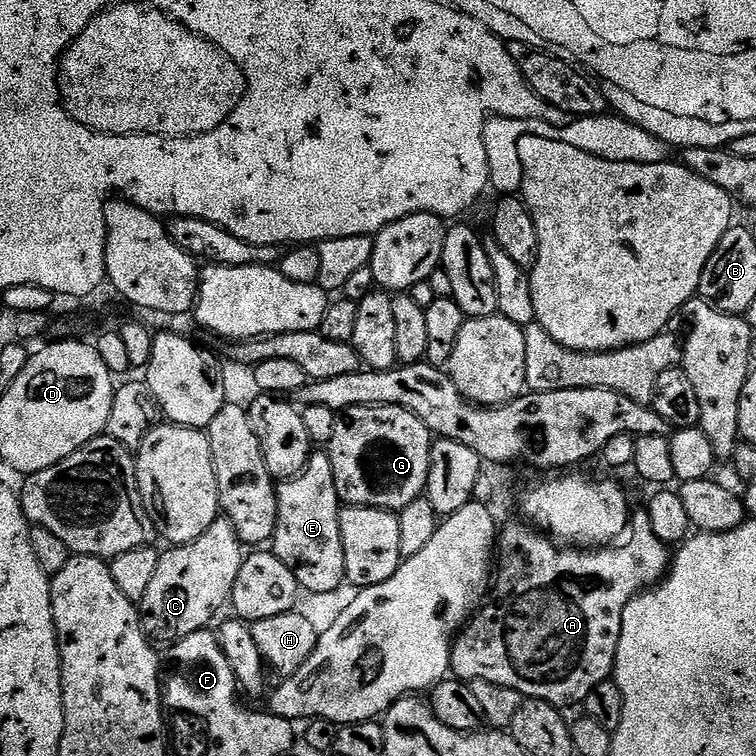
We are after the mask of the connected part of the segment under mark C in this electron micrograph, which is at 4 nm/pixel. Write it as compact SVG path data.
M217 518L210 526L210 530L206 530L206 534L202 534L202 538L189 544L169 547L167 550L161 551L158 571L154 574L149 589L146 590L146 598L139 601L138 607L142 617L144 635L157 645L171 646L190 634L205 631L211 625L208 623L215 618L216 611L227 600L233 599L234 581L238 578L238 570L242 570L246 548L240 543L231 522L226 518Z

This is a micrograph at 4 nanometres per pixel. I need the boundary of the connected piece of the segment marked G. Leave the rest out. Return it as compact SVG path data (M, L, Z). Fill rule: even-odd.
M354 406L339 413L334 426L334 438L326 446L328 457L334 466L334 482L345 505L381 508L387 512L399 512L419 496L425 495L430 474L430 454L434 437L428 427L410 410L398 406Z

